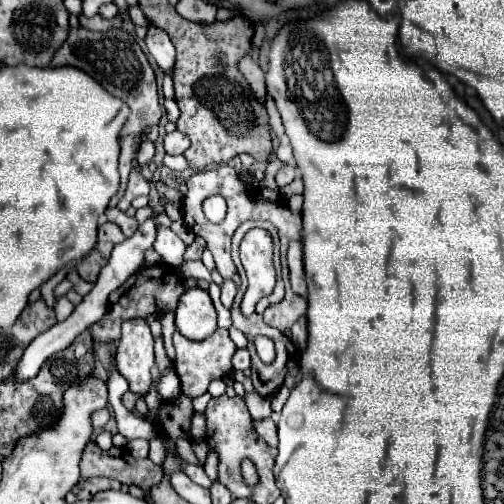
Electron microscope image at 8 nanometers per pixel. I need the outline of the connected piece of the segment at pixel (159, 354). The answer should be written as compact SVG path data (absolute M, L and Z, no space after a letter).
M162 339L154 341L154 351L156 351L156 369L162 369L162 365L172 365L172 361L168 359L168 355L162 347Z

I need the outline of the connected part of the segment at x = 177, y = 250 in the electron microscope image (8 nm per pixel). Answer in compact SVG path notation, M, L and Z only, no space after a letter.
M158 227L158 235L156 235L156 243L154 249L160 253L160 257L170 265L170 267L178 267L184 263L184 251L186 251L186 243L168 227Z

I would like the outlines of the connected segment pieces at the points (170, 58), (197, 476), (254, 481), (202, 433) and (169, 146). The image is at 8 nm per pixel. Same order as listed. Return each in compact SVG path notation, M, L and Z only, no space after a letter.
M150 25L148 35L146 35L146 45L148 45L150 55L156 59L158 67L164 69L164 71L172 71L176 51L174 51L174 45L172 45L168 33Z
M182 461L182 465L184 465L184 473L186 473L194 483L198 483L198 485L202 485L202 487L210 487L210 485L212 485L210 477L204 473L202 467L190 465L190 463L186 463L186 461Z
M244 459L242 461L242 477L248 485L258 485L260 477L258 477L258 471L256 471L256 465L252 465L250 459Z
M196 413L192 417L192 437L194 439L206 437L206 415L204 413Z
M174 131L174 133L168 133L164 137L164 149L170 153L170 155L182 155L184 149L190 147L190 139L180 133L180 131Z

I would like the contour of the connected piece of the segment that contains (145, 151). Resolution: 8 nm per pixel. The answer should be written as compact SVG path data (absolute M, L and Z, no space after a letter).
M142 141L142 143L140 143L140 149L138 149L138 153L136 153L138 163L140 163L140 165L146 165L146 163L152 161L152 157L154 157L154 143L152 143L152 141Z

